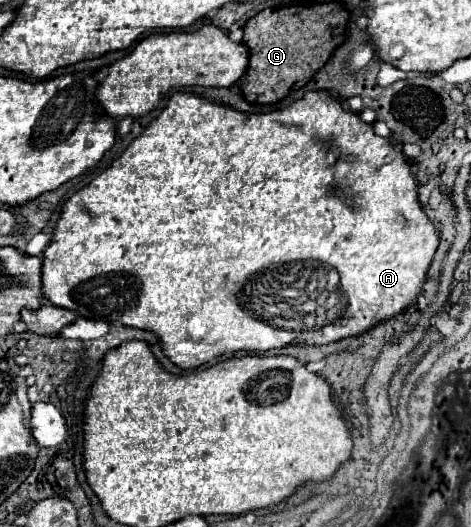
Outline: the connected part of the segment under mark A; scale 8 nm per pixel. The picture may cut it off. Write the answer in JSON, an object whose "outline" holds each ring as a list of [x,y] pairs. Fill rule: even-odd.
{"outline":[[[326,90],[306,92],[302,100],[264,114],[248,114],[192,92],[176,92],[170,96],[158,118],[152,120],[150,126],[142,132],[142,136],[138,136],[110,168],[106,168],[98,178],[94,178],[86,188],[76,192],[64,204],[54,238],[44,250],[44,296],[54,306],[74,310],[84,318],[122,322],[126,326],[152,330],[162,340],[164,354],[184,370],[198,368],[202,364],[214,362],[220,356],[240,350],[266,352],[290,344],[332,344],[368,332],[376,324],[398,316],[420,298],[424,280],[428,278],[428,268],[440,244],[440,236],[436,224],[422,210],[416,186],[418,184],[412,174],[412,164],[406,154],[396,148],[390,138],[378,136],[372,130],[372,124],[362,122],[358,112],[344,108],[344,100],[332,96]],[[340,162],[350,162],[344,180],[338,180]],[[332,268],[338,272],[340,288],[344,292],[344,296],[334,296],[340,302],[338,312],[334,310],[334,298],[330,292],[326,292],[326,276]]]}

